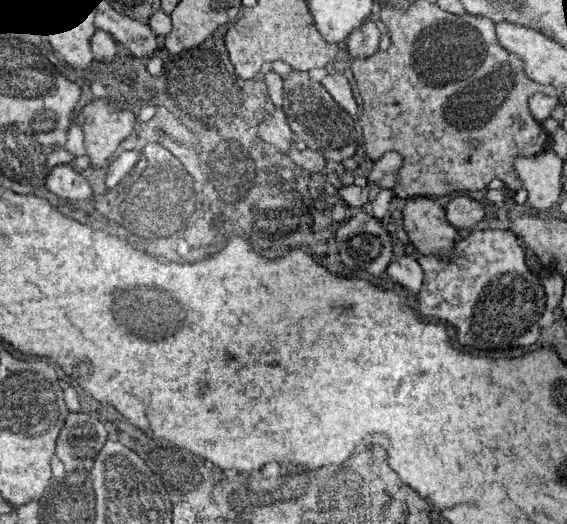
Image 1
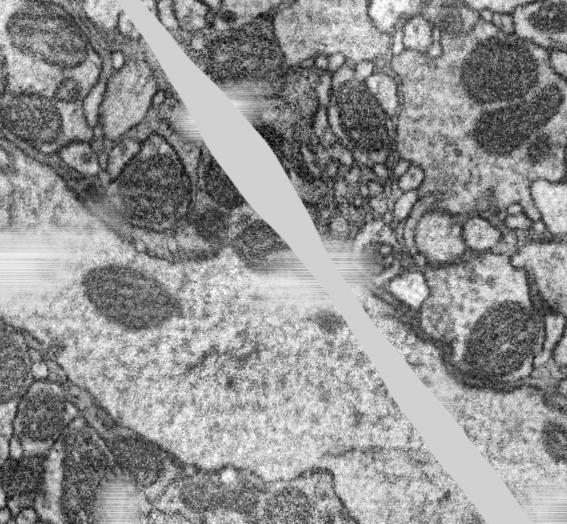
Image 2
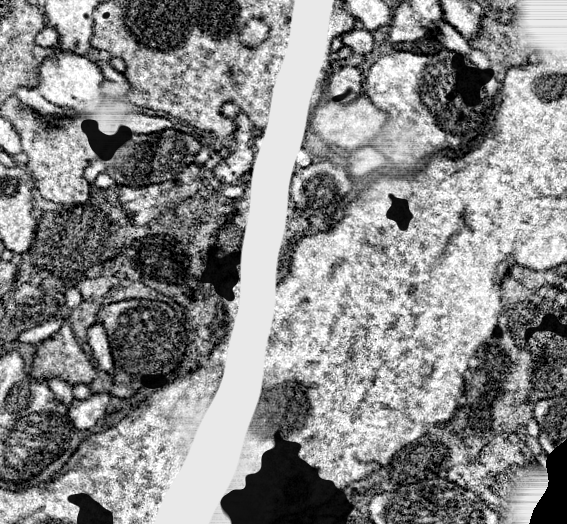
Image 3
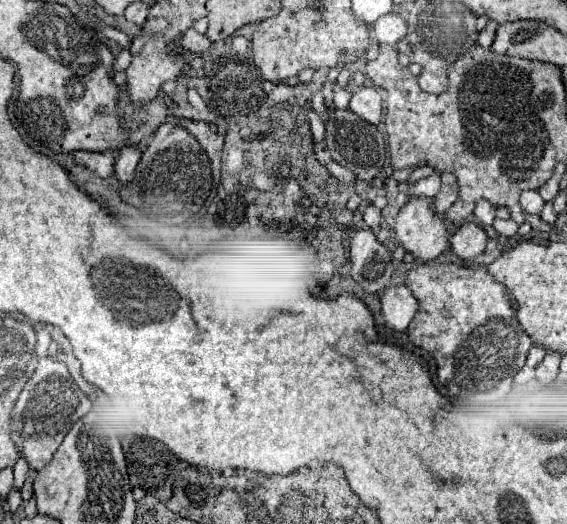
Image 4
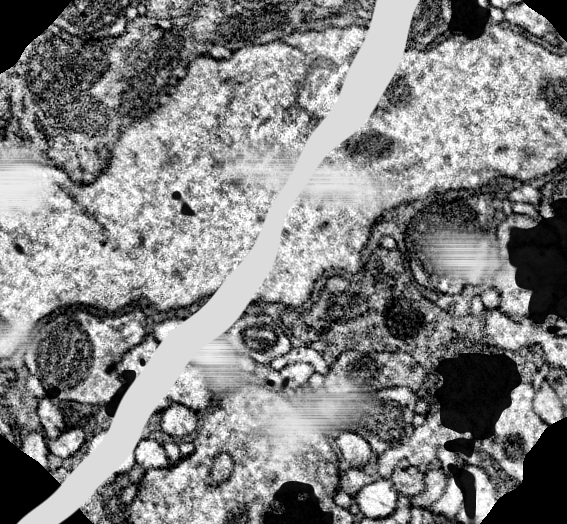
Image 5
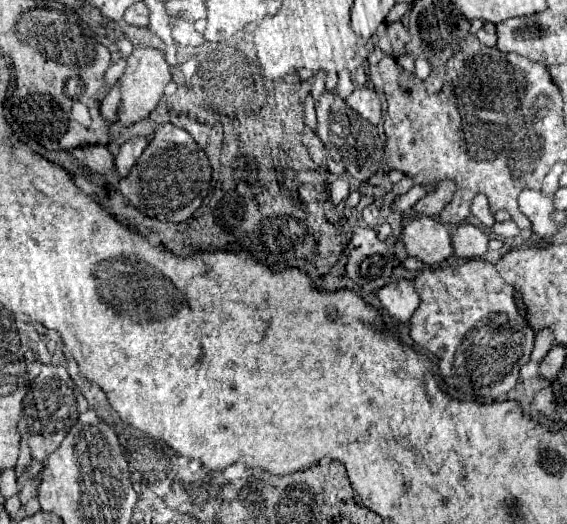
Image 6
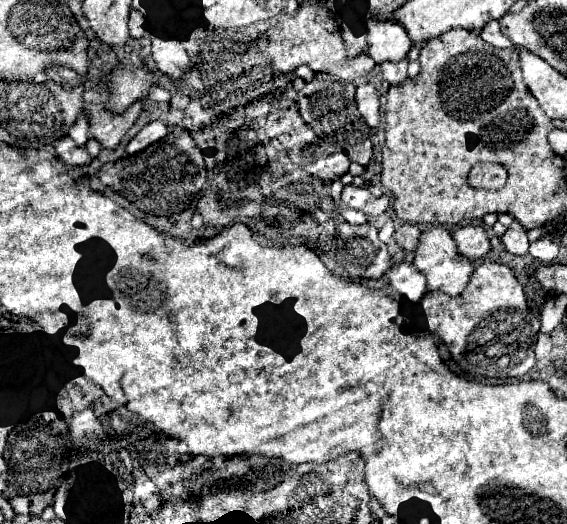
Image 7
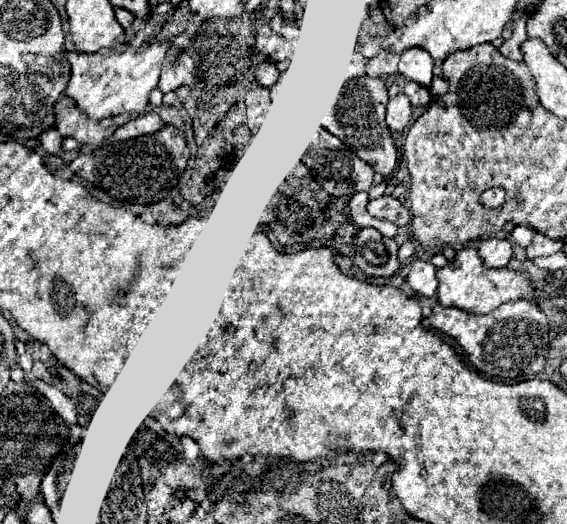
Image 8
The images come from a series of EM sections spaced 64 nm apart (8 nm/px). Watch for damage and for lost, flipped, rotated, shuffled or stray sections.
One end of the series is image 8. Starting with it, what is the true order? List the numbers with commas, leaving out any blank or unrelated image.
8, 5, 7, 3, 1, 2, 6, 4

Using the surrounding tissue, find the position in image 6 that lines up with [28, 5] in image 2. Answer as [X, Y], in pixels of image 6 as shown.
[32, 2]

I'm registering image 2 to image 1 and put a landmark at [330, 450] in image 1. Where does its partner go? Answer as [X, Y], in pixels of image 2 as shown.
[288, 464]

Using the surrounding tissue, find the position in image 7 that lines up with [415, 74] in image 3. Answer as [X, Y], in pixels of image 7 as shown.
[504, 302]

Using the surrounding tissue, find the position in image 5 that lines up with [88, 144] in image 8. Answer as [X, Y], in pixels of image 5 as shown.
[501, 219]

